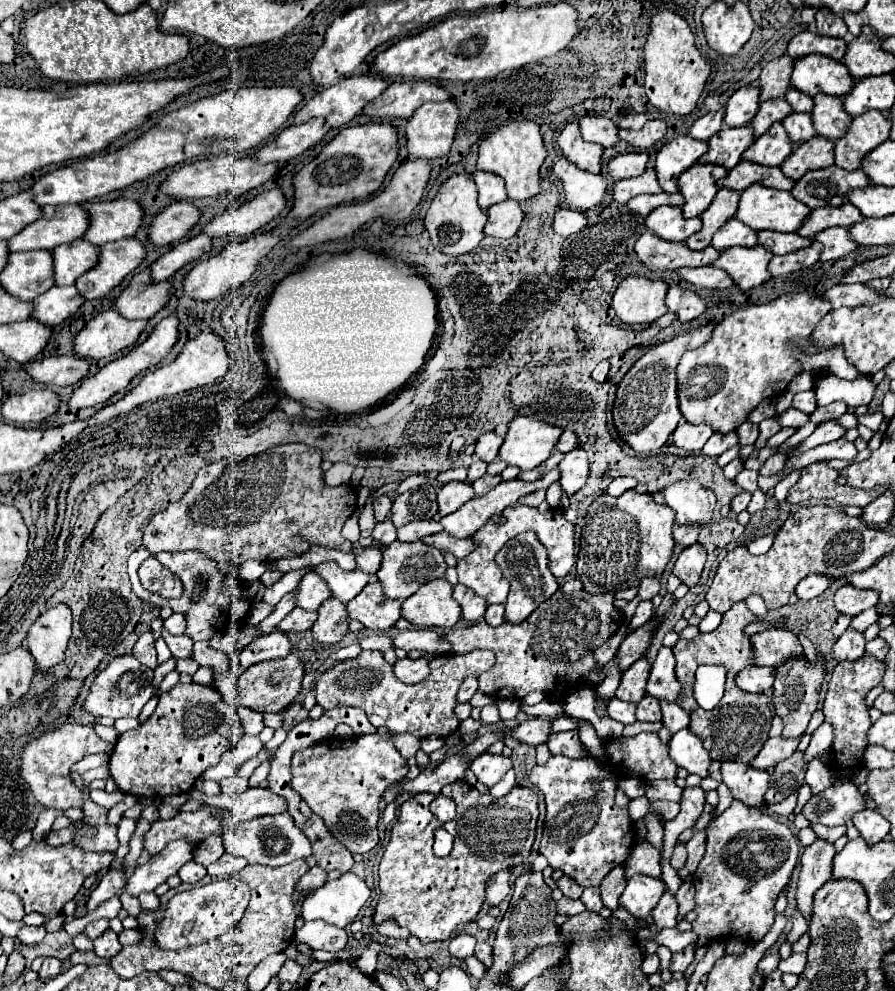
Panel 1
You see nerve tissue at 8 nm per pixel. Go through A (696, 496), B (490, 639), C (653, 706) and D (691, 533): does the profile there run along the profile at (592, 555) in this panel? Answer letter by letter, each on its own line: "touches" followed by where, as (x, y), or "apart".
A: touches (672, 509)
B: touches (597, 593)
C: apart
D: touches (672, 534)

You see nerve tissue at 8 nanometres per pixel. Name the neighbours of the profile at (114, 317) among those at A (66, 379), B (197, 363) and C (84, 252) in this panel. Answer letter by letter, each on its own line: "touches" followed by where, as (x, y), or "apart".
A: touches (80, 356)
B: apart
C: apart

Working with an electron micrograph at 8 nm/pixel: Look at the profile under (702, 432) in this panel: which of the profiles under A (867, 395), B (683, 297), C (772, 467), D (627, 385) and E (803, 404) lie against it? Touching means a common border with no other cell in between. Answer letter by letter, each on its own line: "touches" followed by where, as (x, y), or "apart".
A: apart
B: apart
C: apart
D: touches (674, 429)
E: apart

